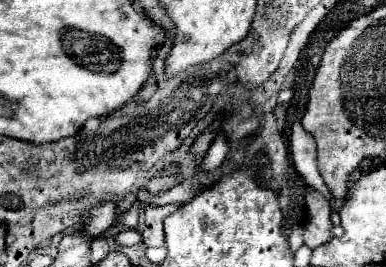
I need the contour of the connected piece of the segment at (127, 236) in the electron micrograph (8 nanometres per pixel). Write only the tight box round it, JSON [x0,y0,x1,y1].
[114,230,142,246]

